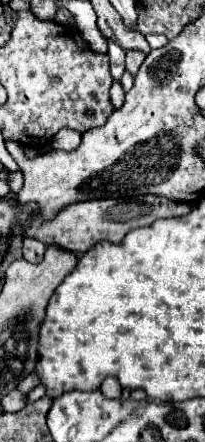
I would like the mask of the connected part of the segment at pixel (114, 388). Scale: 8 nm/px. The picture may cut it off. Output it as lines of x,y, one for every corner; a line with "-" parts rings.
108,377
102,387
100,387
102,395
106,395
108,399
118,399
120,397
120,383
114,377

